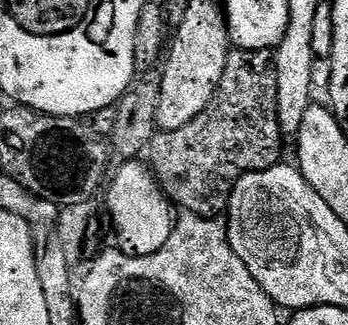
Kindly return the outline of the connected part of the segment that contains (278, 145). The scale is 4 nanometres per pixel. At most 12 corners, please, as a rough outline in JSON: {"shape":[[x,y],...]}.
{"shape":[[231,50],[208,105],[158,131],[148,166],[175,208],[214,217],[279,166],[274,60]]}

